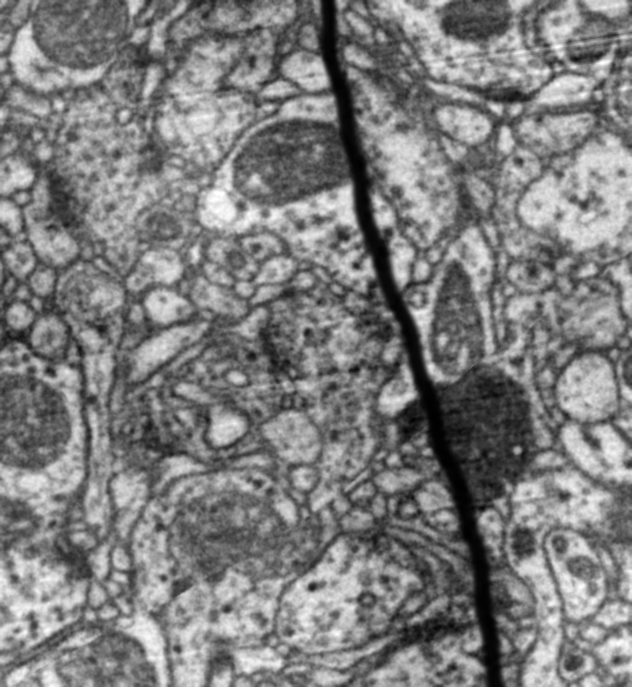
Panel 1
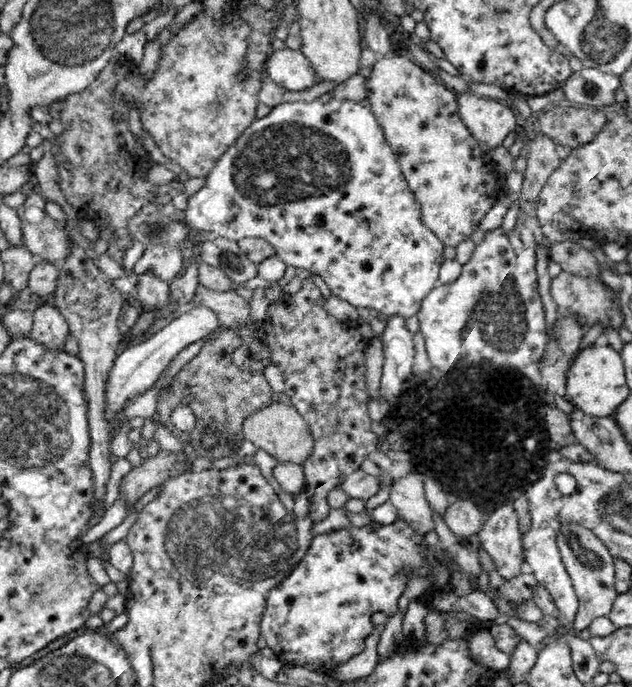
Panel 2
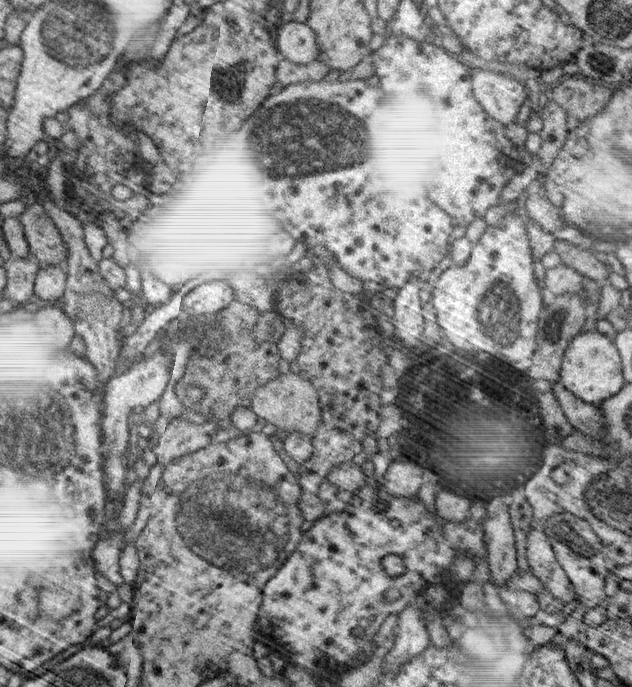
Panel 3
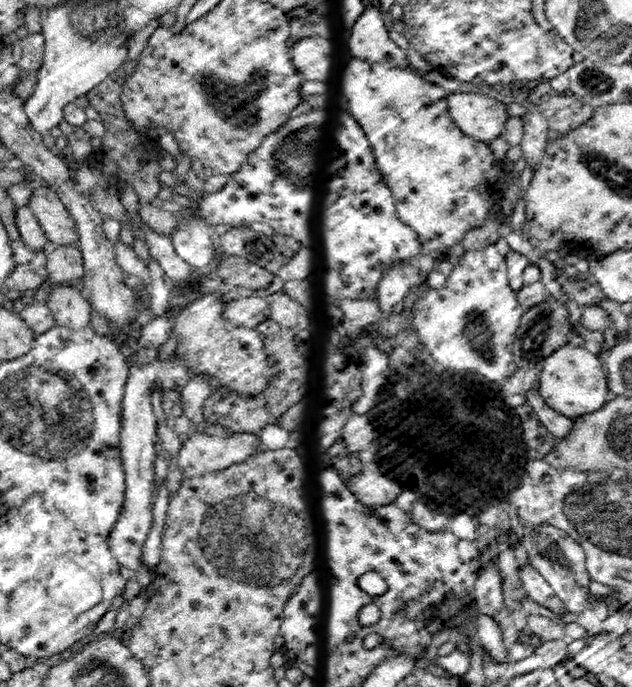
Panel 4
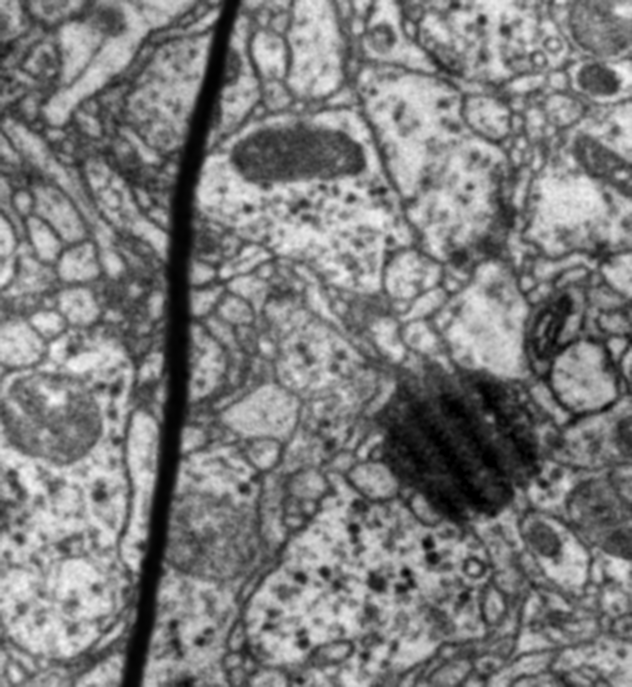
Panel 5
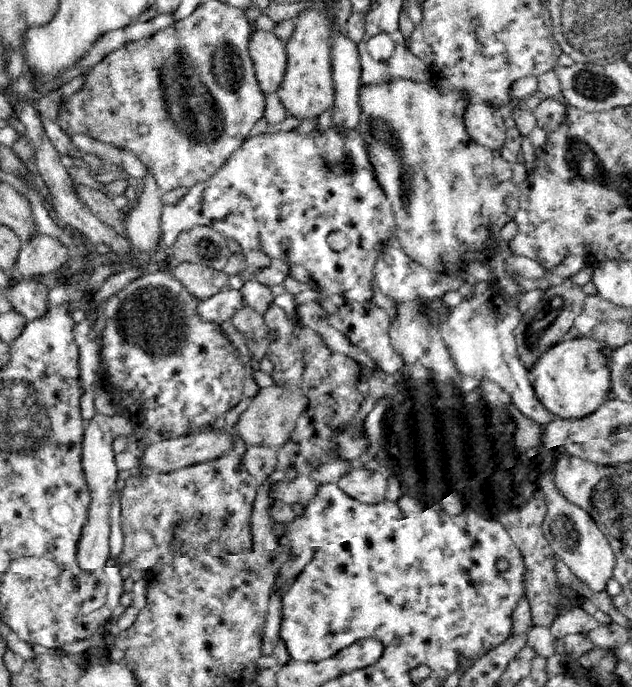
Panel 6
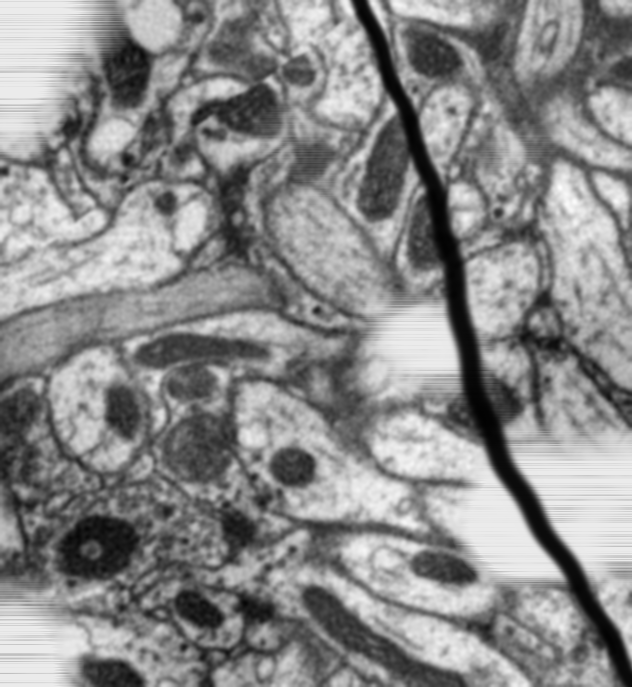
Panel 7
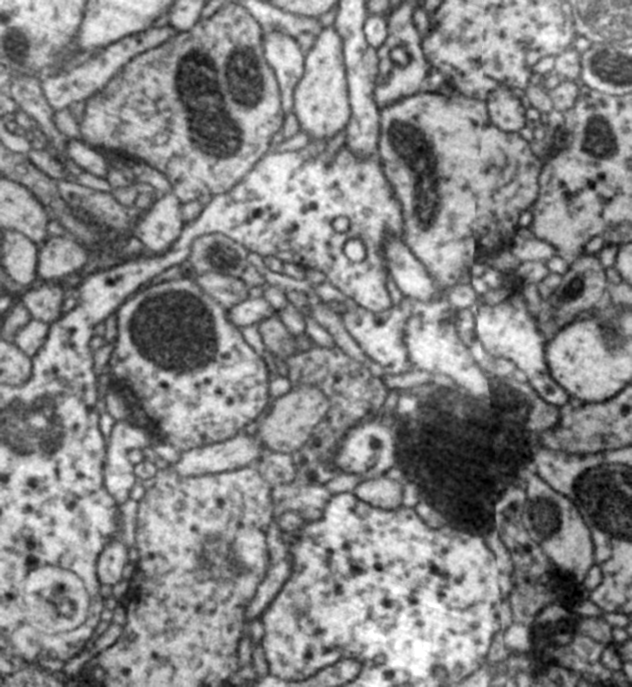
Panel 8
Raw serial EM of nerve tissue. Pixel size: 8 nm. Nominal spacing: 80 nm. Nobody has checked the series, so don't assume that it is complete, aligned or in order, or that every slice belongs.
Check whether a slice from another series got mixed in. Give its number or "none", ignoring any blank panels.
7

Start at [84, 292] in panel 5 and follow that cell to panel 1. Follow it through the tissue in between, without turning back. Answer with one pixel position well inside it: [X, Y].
[50, 336]

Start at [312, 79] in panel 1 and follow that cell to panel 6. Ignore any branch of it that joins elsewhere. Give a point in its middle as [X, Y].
[268, 51]

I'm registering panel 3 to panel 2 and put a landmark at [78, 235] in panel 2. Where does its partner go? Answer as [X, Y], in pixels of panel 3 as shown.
[83, 243]

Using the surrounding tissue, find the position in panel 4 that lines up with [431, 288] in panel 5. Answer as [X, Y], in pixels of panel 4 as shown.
[423, 290]

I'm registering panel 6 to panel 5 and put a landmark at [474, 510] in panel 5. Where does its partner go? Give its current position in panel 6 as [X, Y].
[501, 508]

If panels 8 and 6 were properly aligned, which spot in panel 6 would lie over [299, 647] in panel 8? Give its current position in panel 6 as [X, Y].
[318, 630]

